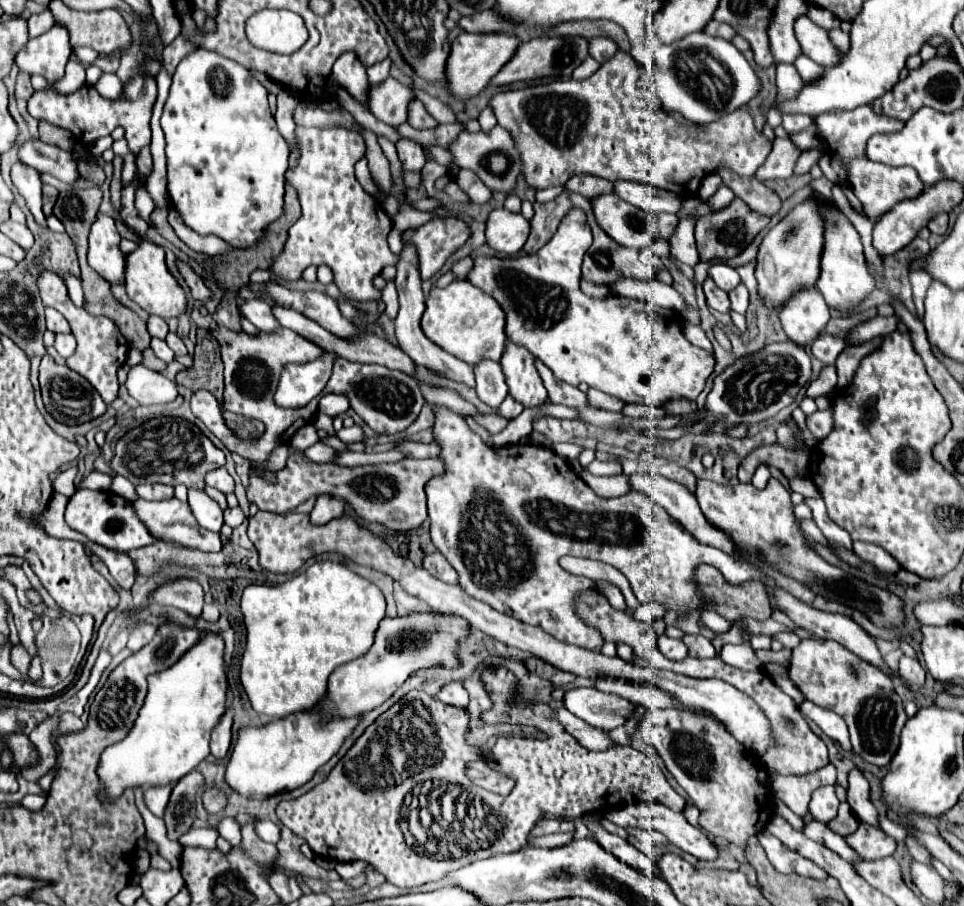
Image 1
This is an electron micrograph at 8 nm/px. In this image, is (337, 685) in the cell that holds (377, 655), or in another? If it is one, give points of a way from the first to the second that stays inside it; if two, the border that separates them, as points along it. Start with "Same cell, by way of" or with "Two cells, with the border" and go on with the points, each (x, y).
Same cell, by way of (357, 678)

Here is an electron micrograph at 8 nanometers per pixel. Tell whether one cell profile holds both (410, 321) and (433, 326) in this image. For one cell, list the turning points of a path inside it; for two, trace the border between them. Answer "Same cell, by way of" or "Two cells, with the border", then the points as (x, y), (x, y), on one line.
Two cells, with the border (426, 297), (425, 312), (421, 321), (423, 333), (432, 342), (438, 344), (440, 348), (473, 367)

